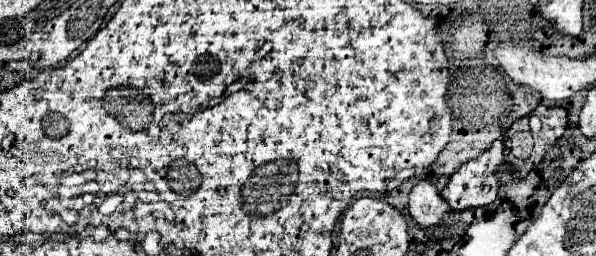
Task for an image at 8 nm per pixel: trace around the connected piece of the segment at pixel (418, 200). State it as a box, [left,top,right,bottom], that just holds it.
[409,177,449,227]

